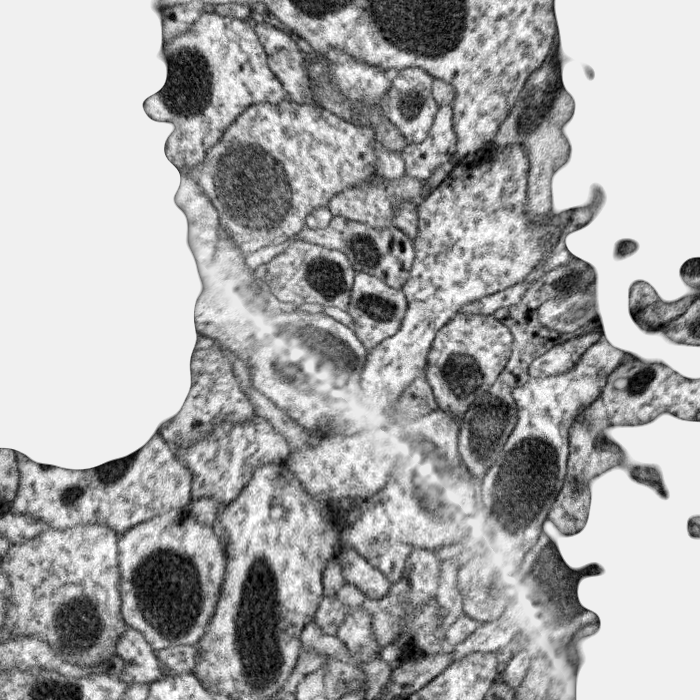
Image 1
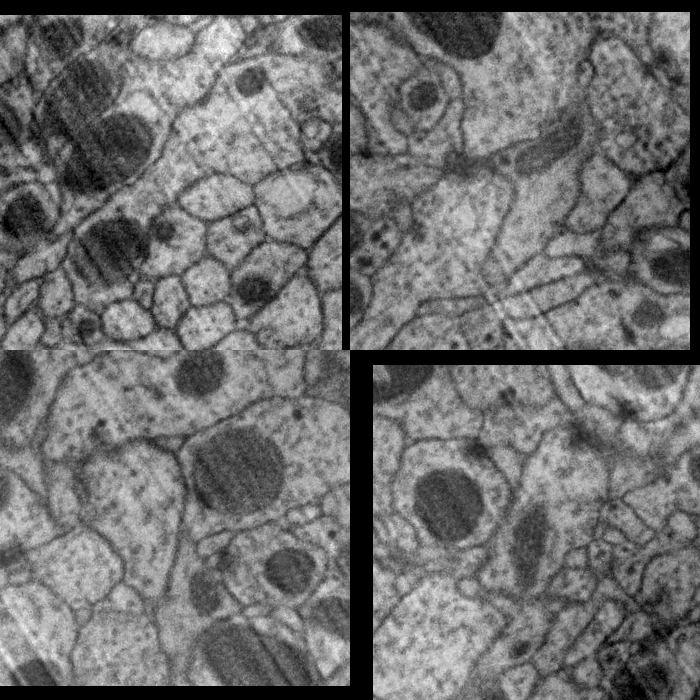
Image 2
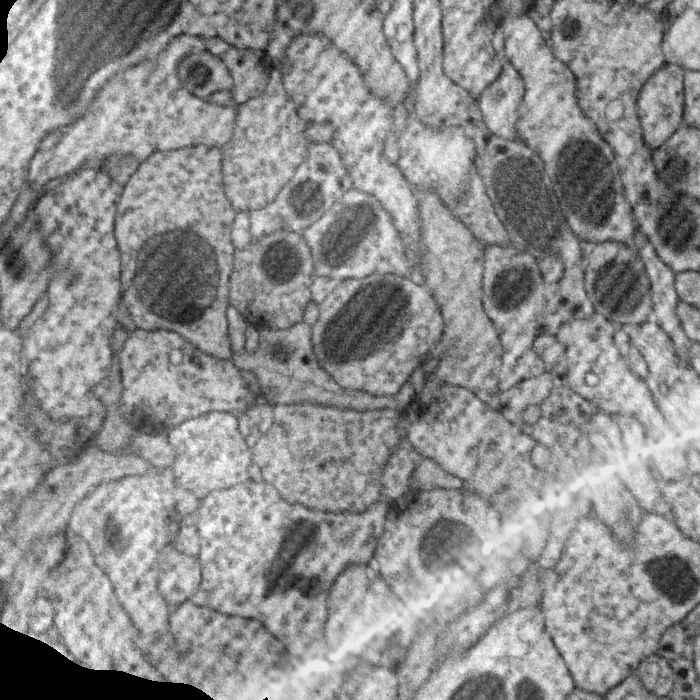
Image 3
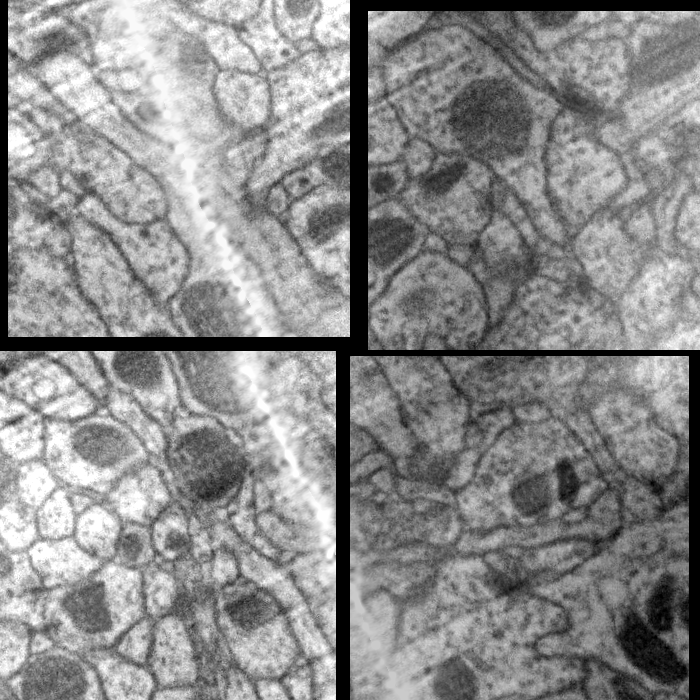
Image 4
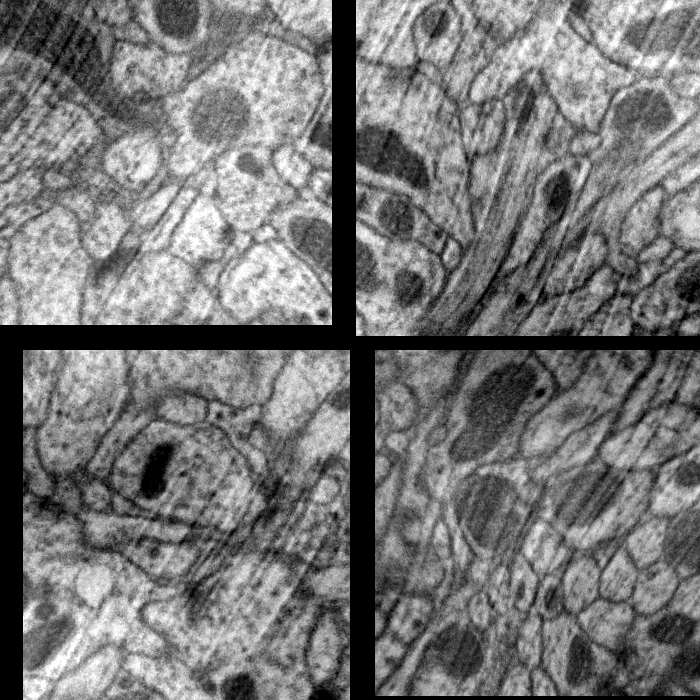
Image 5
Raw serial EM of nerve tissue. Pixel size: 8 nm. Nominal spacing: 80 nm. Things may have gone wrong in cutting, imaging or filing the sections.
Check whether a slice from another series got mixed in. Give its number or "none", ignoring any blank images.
none

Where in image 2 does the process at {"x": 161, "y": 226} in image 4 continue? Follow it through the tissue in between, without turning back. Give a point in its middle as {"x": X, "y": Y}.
{"x": 163, "y": 42}

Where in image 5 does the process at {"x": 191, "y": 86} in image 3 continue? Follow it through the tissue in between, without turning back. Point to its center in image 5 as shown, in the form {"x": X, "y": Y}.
{"x": 438, "y": 34}

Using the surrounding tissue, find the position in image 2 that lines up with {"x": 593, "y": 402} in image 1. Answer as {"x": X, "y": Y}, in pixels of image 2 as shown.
{"x": 200, "y": 93}

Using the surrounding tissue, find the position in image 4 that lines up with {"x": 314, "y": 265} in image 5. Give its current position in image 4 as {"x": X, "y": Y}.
{"x": 395, "y": 264}

